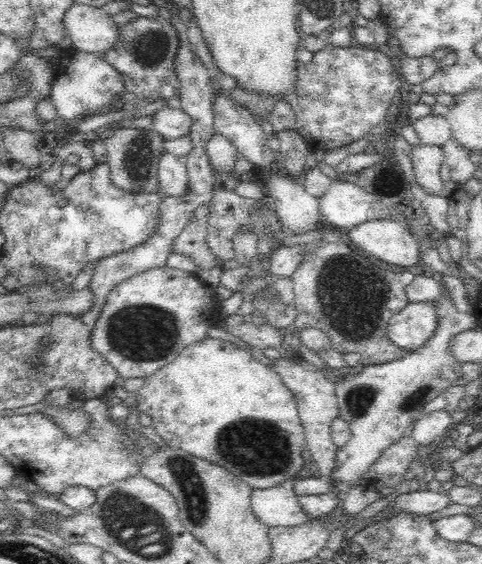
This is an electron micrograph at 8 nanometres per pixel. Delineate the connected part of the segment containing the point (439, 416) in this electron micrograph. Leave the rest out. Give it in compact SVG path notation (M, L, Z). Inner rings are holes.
M436 410L416 420L410 435L419 447L432 443L438 444L447 437L447 432L454 426L450 413L445 410Z

